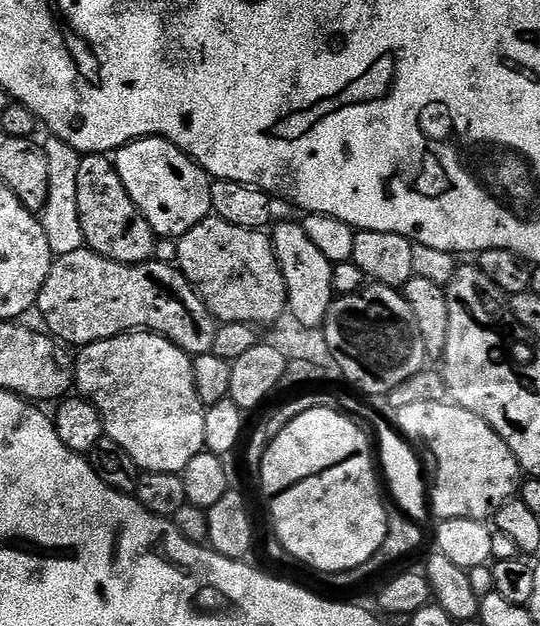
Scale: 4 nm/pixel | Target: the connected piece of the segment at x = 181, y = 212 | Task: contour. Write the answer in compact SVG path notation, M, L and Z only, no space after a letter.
M140 137L116 150L119 179L158 238L180 239L213 213L211 178L196 161L162 137Z

